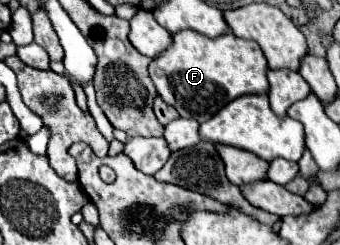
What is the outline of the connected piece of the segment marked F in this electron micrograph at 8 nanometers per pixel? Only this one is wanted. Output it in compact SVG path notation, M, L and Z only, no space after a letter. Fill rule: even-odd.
M181 30L171 36L173 42L149 64L149 74L159 96L173 106L179 116L195 118L201 124L237 96L267 92L265 56L253 40L237 38L231 32L209 38L195 30Z

